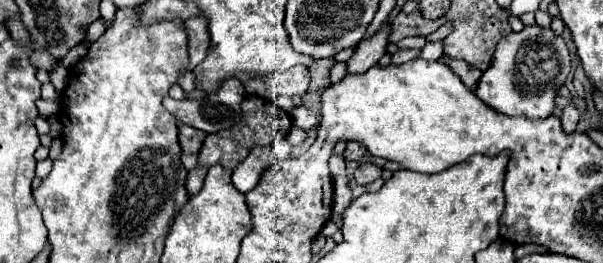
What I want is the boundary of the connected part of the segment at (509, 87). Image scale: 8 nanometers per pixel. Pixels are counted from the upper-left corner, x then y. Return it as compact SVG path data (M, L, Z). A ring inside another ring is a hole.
M532 24L524 26L522 32L510 32L498 42L492 64L478 80L474 94L500 114L540 120L554 114L558 88L564 84L570 70L572 58L564 38L556 36L552 28Z

